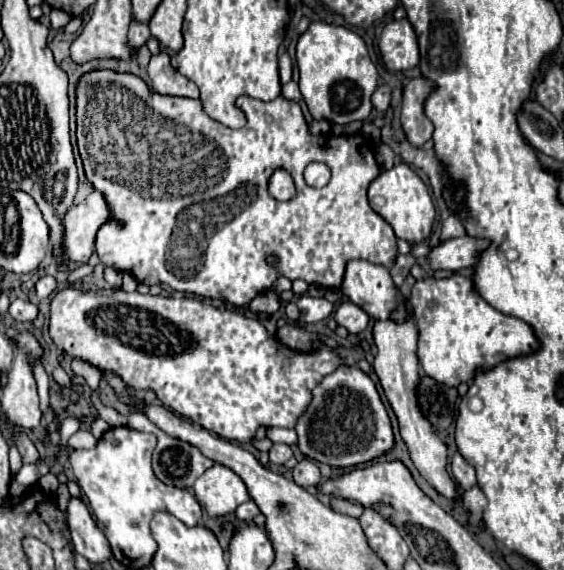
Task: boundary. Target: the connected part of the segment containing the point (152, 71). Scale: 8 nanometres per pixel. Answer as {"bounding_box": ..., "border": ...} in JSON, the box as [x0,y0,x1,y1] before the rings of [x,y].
{"bounding_box":[147,50,199,98],"border":[[[161,50],[159,54],[151,56],[147,74],[151,78],[151,88],[159,94],[169,94],[169,96],[185,96],[185,98],[199,98],[199,90],[189,78],[181,76],[177,70],[171,68],[169,64],[169,54]]]}

